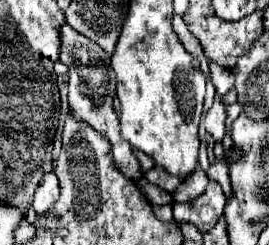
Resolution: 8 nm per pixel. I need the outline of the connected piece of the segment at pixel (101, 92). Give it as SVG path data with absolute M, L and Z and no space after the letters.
M63 24L59 28L59 36L61 36L59 60L69 66L69 106L73 110L73 114L79 116L79 120L87 120L87 124L91 124L97 132L101 132L103 136L107 136L111 140L115 164L119 164L119 168L125 176L129 176L131 180L141 178L143 176L141 164L133 156L127 140L123 140L119 136L119 120L117 120L117 114L113 112L115 74L111 70L109 56L93 40L87 40L79 32L75 32L69 24Z

